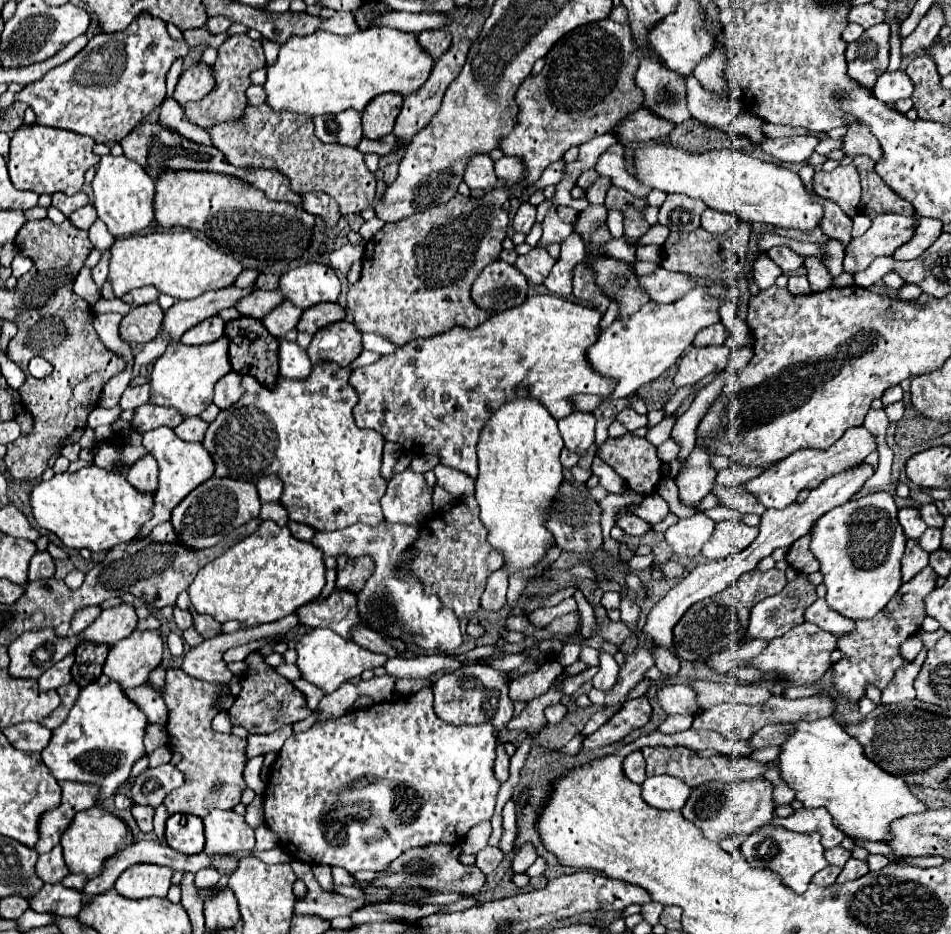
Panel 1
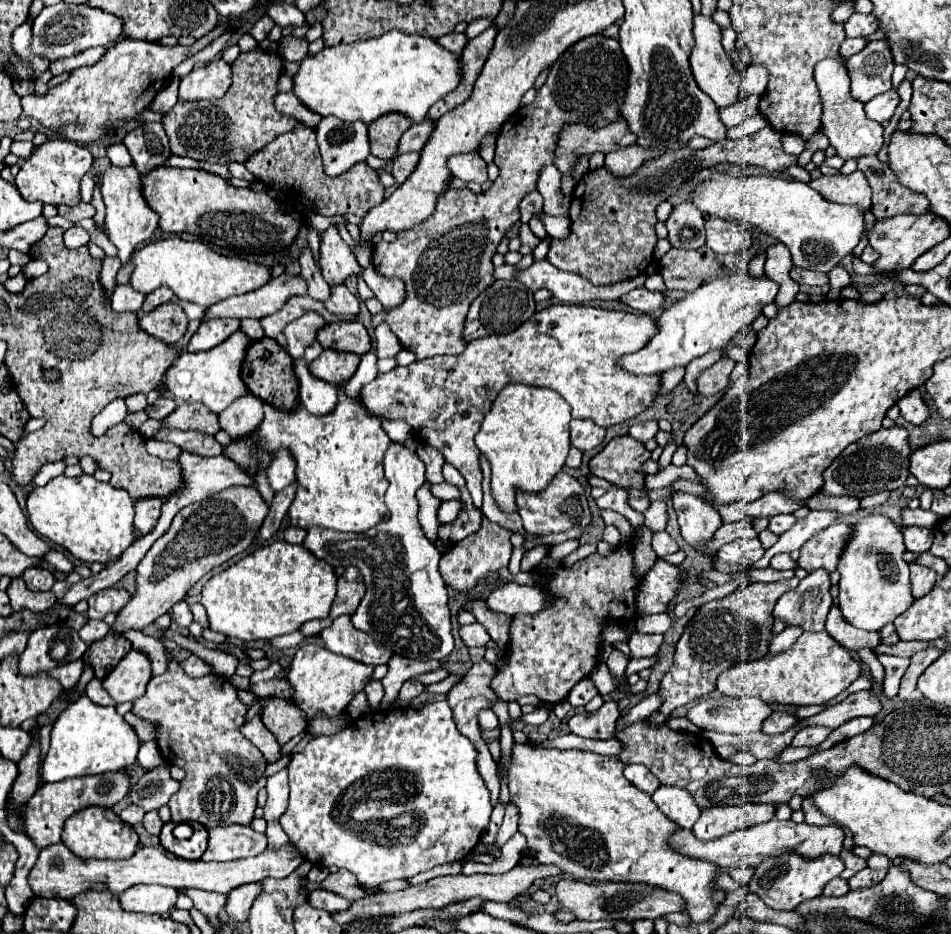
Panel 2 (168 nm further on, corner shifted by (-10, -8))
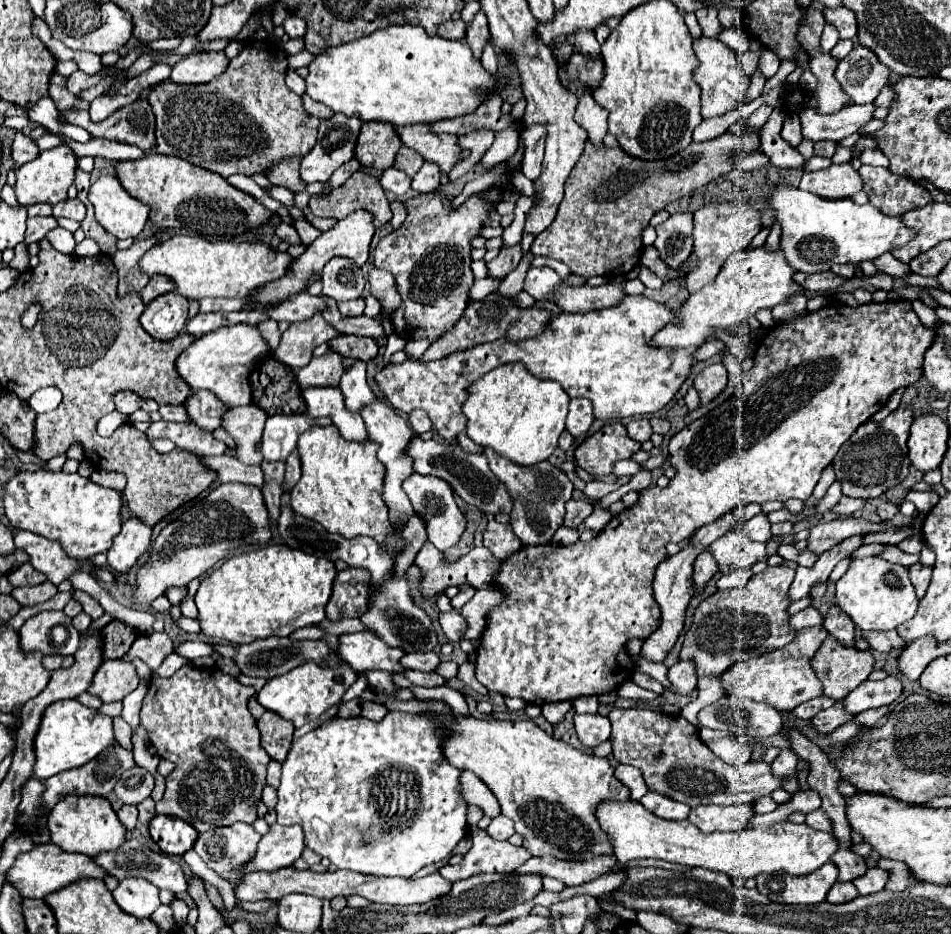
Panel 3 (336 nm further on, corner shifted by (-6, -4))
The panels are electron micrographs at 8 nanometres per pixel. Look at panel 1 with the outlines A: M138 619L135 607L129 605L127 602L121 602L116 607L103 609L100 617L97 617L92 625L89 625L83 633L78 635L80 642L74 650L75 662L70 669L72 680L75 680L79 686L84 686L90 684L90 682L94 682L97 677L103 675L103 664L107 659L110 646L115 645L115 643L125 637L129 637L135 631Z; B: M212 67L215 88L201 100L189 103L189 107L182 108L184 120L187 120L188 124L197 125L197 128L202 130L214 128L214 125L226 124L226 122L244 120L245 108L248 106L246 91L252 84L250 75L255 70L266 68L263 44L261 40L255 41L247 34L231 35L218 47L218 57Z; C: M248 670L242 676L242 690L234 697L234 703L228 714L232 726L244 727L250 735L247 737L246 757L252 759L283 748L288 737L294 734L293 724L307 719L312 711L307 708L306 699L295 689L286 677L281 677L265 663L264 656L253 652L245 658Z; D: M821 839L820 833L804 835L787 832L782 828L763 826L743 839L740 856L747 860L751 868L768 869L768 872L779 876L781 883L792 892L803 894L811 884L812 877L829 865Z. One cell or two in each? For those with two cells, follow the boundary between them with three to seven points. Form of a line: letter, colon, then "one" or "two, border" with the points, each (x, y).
A: two, border (80, 640), (87, 639), (110, 645)
B: one
C: two, border (292, 724), (284, 724), (270, 733), (250, 734)
D: one

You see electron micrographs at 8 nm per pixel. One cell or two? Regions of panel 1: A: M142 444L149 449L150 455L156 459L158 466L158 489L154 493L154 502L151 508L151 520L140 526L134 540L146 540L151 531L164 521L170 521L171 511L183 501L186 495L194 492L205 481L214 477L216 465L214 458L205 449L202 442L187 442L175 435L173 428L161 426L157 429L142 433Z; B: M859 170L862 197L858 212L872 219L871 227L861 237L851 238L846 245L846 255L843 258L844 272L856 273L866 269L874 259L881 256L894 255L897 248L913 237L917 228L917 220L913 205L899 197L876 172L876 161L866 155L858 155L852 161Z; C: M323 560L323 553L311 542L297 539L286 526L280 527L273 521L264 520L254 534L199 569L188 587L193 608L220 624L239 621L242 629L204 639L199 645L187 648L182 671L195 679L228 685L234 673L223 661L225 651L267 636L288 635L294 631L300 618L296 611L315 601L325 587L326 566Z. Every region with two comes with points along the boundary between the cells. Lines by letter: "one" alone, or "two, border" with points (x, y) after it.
A: one
B: two, border (914, 215), (886, 212), (872, 219)
C: two, border (295, 612), (290, 612), (272, 623), (242, 628)

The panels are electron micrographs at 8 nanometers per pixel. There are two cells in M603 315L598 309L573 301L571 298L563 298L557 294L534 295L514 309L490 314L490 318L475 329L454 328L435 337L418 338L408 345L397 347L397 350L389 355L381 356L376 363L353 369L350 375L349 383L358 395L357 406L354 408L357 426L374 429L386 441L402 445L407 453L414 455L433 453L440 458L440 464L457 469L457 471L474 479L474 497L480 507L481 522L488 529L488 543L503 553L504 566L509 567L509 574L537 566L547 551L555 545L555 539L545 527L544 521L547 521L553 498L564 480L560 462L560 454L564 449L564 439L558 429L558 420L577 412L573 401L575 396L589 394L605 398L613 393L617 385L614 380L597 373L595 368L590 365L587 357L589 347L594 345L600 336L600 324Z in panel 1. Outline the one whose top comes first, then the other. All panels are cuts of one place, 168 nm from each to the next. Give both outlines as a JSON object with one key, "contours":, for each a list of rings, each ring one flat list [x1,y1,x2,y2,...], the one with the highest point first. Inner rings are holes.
{"contours":[[[557,294,550,295,534,295,529,297,522,305,503,311,502,313,490,314,490,318,486,319,484,323,475,327,475,329,454,328,430,338,418,338,413,340,408,345,397,347,395,352,384,355,379,358,376,363,362,366,352,370,349,378,349,383,355,389,358,395,357,406,354,408,354,418,357,426,360,428,374,429,382,435,386,441,399,443,407,453,422,454,433,453,440,458,440,464,452,469,457,469,459,472,465,473,468,477,473,479,478,475,478,457,476,446,478,443,479,432,482,429,484,422,504,401,509,401,515,397,533,397,538,399,545,405,547,411,553,415,555,420,561,420,569,415,577,412,573,399,579,394,589,394,592,396,599,396,599,398,608,397,615,390,617,383,607,378,607,376,600,375,595,371,595,368,590,365,587,357,587,351,591,345,594,345,597,338,600,336,600,324,603,313,590,305,582,304,578,301,573,301,571,298,563,298]],[[533,397,504,401,479,432,474,497,480,507,481,522,488,529,488,543,503,553,509,574,537,566,555,545,544,521,564,480,560,462,563,449,558,420]]]}

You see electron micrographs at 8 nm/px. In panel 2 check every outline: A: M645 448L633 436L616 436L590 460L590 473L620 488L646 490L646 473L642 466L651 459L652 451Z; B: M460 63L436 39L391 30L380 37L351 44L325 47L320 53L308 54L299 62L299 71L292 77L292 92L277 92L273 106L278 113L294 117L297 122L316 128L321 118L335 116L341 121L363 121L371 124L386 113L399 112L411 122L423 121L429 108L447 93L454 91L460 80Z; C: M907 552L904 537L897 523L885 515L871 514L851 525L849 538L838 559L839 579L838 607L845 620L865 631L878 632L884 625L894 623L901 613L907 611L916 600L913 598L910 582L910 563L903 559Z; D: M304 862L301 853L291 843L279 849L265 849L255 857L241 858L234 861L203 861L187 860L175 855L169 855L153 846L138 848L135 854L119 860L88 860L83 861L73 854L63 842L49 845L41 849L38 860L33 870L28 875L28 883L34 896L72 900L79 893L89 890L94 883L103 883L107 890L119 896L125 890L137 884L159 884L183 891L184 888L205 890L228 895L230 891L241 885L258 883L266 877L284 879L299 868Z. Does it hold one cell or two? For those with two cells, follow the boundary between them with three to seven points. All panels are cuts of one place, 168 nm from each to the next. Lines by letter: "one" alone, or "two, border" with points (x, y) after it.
A: one
B: two, border (292, 91), (303, 105), (322, 117)
C: one
D: one

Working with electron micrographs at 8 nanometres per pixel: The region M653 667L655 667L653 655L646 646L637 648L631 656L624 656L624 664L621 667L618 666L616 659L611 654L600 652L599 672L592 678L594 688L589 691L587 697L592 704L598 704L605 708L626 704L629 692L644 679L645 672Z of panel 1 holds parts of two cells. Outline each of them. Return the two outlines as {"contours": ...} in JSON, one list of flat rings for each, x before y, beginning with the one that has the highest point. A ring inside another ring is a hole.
{"contours":[[[646,646,637,648,631,656,624,656,624,664,620,668,614,689,604,692,593,688,587,697,592,704,598,704,605,708,626,704,629,692,644,679,645,672,653,667,655,667,655,662,648,648]],[[600,652,599,672,592,678,594,689,604,692,610,692,611,689,614,689,615,683,618,681,620,668,611,654]]]}

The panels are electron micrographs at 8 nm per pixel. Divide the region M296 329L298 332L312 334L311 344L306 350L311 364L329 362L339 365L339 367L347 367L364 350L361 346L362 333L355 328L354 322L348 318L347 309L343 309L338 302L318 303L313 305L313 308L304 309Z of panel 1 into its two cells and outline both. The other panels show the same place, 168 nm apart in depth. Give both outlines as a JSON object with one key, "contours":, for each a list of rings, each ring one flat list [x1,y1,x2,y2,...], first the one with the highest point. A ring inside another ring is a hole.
{"contours":[[[323,302,304,309,302,317,296,327,298,332,315,334,319,330,348,318,347,309,343,309,338,302]],[[349,318,312,334,311,344,306,350,311,364,329,362,339,367,350,366,364,350,361,334]]]}

